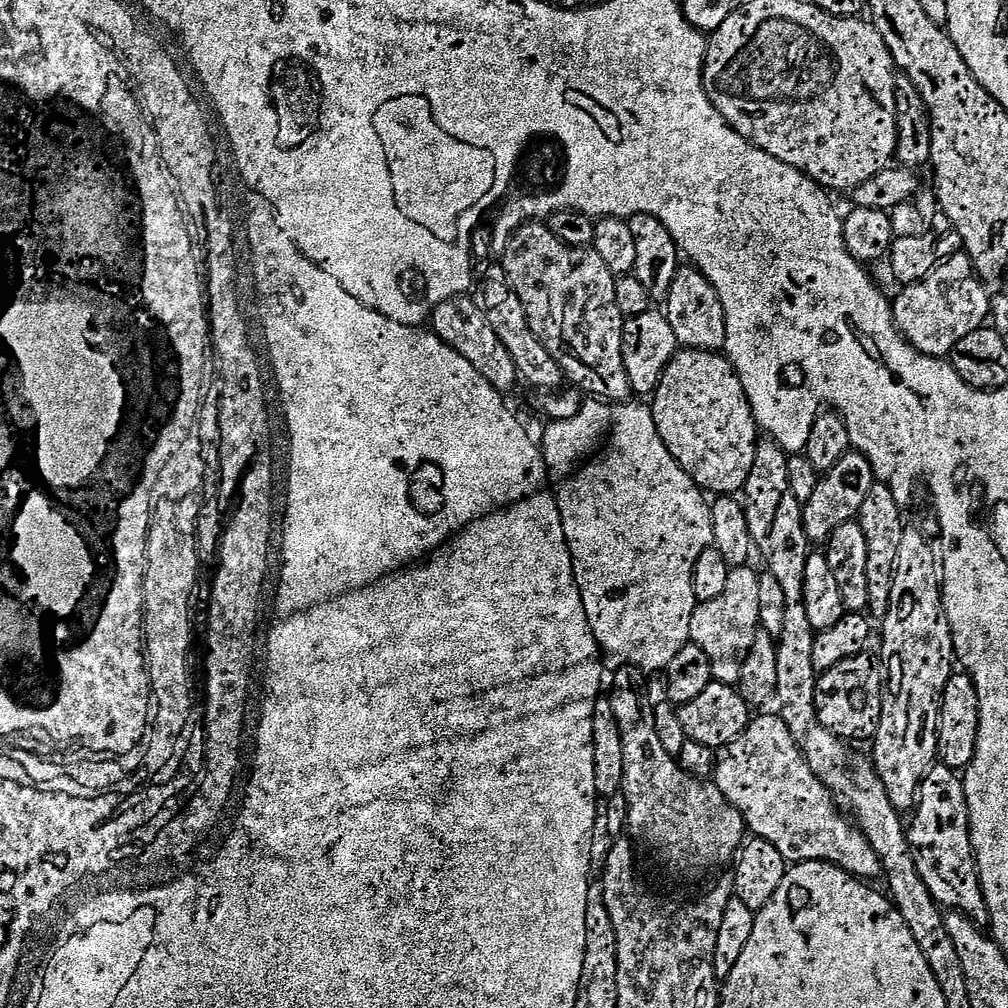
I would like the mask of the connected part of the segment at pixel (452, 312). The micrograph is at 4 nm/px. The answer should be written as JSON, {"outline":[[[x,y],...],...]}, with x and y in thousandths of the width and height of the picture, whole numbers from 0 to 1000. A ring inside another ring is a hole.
{"outline":[[[467,293],[450,294],[429,303],[427,311],[427,325],[438,339],[442,339],[482,375],[483,379],[496,390],[504,391],[511,381],[514,381],[510,355],[506,355],[502,343],[494,339],[494,331],[490,331],[486,319],[482,319],[482,312],[474,308],[471,297]]]}

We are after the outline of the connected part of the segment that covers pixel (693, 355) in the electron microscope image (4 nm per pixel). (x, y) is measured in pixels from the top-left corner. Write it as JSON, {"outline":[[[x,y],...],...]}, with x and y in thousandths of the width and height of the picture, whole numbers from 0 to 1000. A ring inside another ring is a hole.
{"outline":[[[692,345],[672,348],[655,375],[655,381],[646,394],[645,404],[661,446],[665,446],[673,462],[677,462],[677,466],[685,470],[685,474],[695,486],[702,490],[730,490],[737,485],[748,458],[752,426],[736,381],[721,352],[714,349],[696,349]]]}

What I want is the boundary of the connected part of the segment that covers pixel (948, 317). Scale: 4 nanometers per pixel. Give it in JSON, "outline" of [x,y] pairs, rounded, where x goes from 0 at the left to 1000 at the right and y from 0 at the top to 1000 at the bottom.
{"outline":[[[949,248],[944,254],[940,254],[928,262],[926,266],[911,278],[894,285],[889,298],[884,299],[885,317],[901,340],[906,341],[912,349],[920,353],[939,354],[950,335],[958,335],[966,327],[977,324],[978,318],[984,312],[984,294],[979,290],[977,279],[968,272],[968,265],[964,263],[964,257],[954,248]]]}

